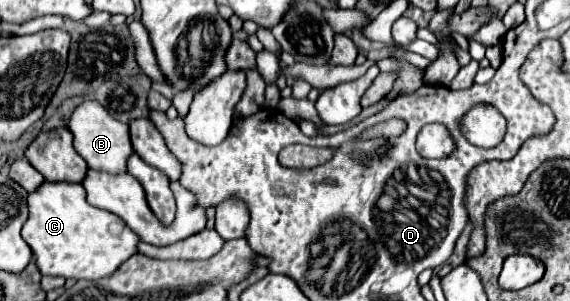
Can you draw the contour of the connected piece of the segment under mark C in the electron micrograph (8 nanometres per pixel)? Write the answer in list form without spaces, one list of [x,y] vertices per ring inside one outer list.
[[[42,183],[38,191],[28,195],[28,209],[30,217],[22,227],[22,237],[30,245],[42,275],[102,279],[138,253],[140,237],[118,215],[92,207],[86,201],[86,189],[78,183]]]

